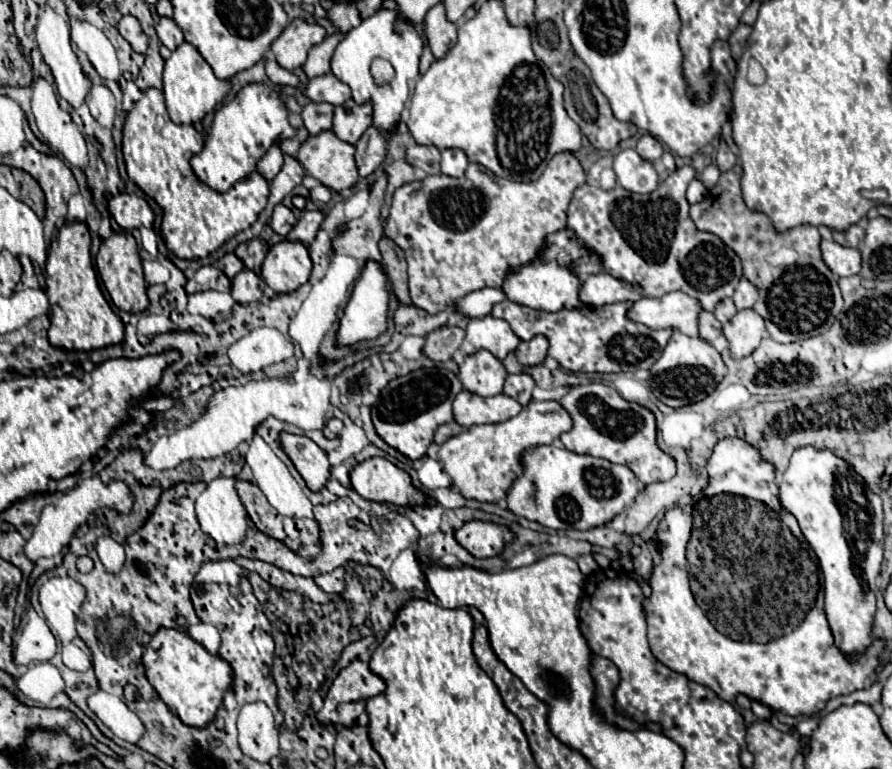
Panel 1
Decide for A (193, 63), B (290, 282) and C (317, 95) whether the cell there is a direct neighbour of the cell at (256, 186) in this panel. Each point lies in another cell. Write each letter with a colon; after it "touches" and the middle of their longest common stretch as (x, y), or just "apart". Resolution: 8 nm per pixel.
A: touches (169, 115)
B: apart
C: apart

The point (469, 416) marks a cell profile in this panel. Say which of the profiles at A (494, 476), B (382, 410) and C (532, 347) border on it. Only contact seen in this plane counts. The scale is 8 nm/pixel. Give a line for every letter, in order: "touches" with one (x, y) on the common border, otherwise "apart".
A: touches (496, 422)
B: touches (452, 404)
C: apart

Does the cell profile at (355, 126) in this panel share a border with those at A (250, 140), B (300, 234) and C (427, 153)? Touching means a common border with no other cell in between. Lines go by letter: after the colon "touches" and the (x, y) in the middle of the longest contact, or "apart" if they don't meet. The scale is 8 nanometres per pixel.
A: apart
B: apart
C: apart

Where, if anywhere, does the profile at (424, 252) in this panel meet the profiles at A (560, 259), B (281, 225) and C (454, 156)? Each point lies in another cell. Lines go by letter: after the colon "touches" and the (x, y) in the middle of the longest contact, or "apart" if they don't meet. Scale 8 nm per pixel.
A: touches (536, 258)
B: apart
C: touches (458, 176)

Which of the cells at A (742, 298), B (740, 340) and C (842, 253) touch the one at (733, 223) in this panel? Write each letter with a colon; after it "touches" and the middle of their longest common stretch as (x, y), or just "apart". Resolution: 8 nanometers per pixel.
A: touches (755, 288)
B: touches (758, 314)
C: touches (825, 262)

